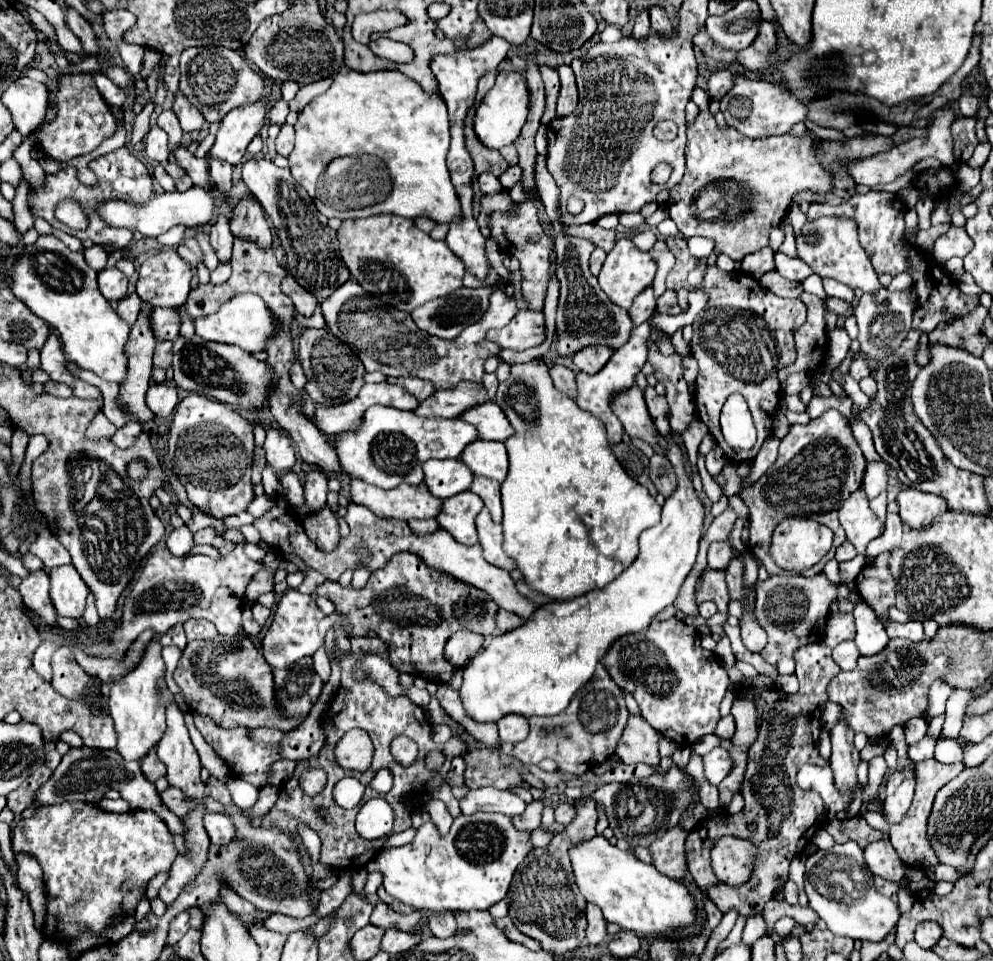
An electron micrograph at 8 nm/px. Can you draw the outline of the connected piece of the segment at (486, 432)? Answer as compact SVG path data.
M494 402L474 406L474 410L468 410L466 414L462 414L462 420L474 424L482 440L502 440L504 442L506 438L514 434L514 428L510 426L506 414Z

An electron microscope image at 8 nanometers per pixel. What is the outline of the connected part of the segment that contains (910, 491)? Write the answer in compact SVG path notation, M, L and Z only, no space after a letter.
M906 488L898 494L900 518L908 526L922 528L932 524L932 520L948 510L948 502L938 494L926 494L914 488Z

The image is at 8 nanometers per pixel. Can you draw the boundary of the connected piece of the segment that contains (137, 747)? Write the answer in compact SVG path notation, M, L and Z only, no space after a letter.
M154 638L142 656L142 662L132 672L118 678L110 688L108 712L116 726L116 736L118 736L116 750L126 762L130 762L130 760L140 762L154 746L158 746L158 742L162 740L162 736L166 732L164 710L158 702L158 678L162 678L166 672L164 660L160 656L160 648L162 646L160 646L158 638Z

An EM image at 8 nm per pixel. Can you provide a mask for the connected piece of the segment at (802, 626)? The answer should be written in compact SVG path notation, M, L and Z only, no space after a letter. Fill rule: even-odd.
M794 572L770 576L764 582L756 582L754 618L766 630L768 642L762 650L762 658L775 664L782 656L792 656L800 646L816 642L824 634L824 626L830 614L830 606L836 600L836 584L824 574L804 578Z

